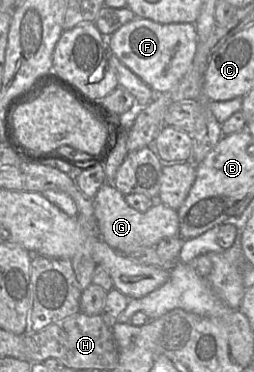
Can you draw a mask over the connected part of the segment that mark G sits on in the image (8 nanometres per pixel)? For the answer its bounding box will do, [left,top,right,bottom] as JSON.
[93,183,180,253]

